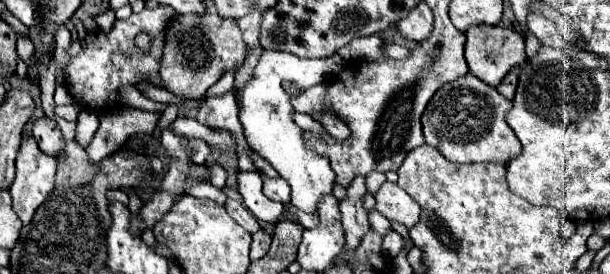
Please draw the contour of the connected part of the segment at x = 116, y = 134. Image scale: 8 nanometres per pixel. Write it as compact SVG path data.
M133 107L103 113L99 128L87 147L89 159L99 163L101 159L117 151L131 135L153 133L159 117L161 113L157 111L141 111Z

